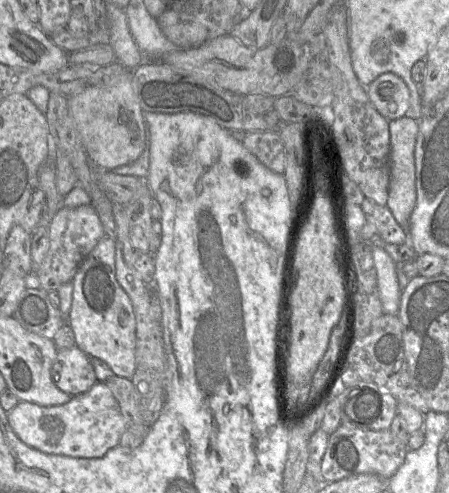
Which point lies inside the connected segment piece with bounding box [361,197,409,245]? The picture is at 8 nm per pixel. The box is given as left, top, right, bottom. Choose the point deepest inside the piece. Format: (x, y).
(388, 229)

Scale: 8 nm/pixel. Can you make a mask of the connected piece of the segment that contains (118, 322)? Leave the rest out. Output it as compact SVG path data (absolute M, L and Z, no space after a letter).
M108 236L98 242L73 278L68 324L78 348L105 362L115 375L131 379L136 370L136 318L128 294L116 279L115 241Z

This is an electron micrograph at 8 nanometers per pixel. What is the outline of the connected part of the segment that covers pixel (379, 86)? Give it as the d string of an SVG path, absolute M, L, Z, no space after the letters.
M392 72L379 75L367 86L368 97L374 108L388 121L407 115L410 91L406 83Z

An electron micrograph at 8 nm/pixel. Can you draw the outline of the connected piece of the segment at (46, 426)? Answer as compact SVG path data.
M98 382L87 392L60 405L44 406L19 401L7 413L14 434L27 446L44 454L74 458L99 458L119 445L126 423L106 383Z

